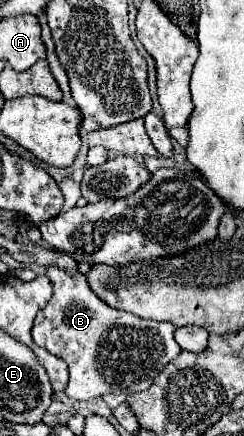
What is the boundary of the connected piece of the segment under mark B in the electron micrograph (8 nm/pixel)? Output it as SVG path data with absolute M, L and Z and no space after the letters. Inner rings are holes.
M49 267L47 277L53 283L53 297L37 313L33 325L33 341L49 353L61 357L69 365L69 383L65 395L75 401L87 401L107 393L139 393L151 387L161 369L181 353L181 347L173 339L175 327L171 323L159 323L151 319L135 317L127 311L117 311L105 305L87 285L85 273L71 273L59 267Z

